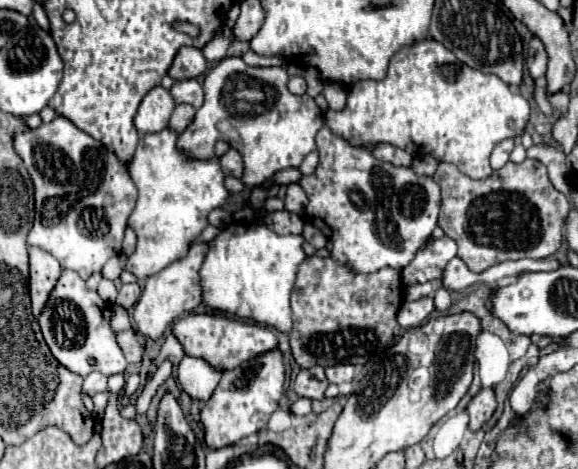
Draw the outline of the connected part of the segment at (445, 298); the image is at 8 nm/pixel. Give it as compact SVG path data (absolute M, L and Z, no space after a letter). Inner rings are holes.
M441 286L441 288L435 292L435 308L441 310L441 312L445 312L449 306L451 306L451 294L449 294L449 290L445 290L445 288Z

